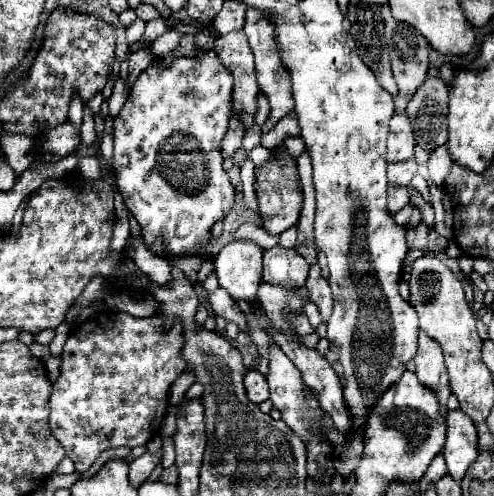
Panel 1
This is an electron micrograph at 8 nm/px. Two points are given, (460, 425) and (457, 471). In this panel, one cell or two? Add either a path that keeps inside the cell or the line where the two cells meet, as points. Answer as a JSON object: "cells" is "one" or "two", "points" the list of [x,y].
{"cells":"one","points":[[458,439],[461,467]]}

